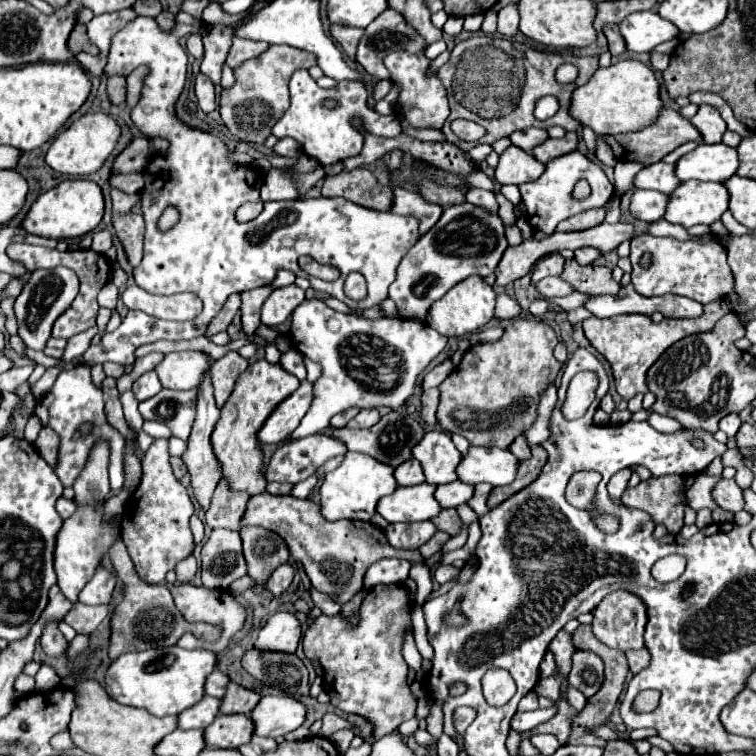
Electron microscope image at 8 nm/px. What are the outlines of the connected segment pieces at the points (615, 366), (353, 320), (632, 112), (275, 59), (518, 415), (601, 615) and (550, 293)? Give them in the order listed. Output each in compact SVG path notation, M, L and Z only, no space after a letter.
M719 299L715 303L709 303L703 307L703 315L699 319L663 319L661 323L653 323L647 315L617 315L609 319L597 319L589 317L583 321L583 333L589 339L589 343L609 361L615 389L617 393L629 401L637 393L647 393L645 385L645 373L647 369L657 361L657 357L677 343L679 339L695 333L705 333L715 327L715 323L729 311L727 299Z
M307 299L293 311L289 335L295 349L321 367L321 377L313 383L315 399L307 415L285 441L301 439L321 431L321 427L327 427L335 413L345 411L347 407L401 407L413 393L419 373L447 345L447 337L427 327L427 323L389 317L367 321L355 315L333 311L319 299Z
M627 59L609 67L599 67L585 85L577 87L577 91L573 91L569 113L597 135L617 135L651 125L657 119L661 105L655 73L645 63Z
M271 45L257 59L247 59L235 71L235 85L221 91L221 119L241 141L261 145L271 133L277 119L289 109L289 79L297 69L309 69L315 65L315 55L289 45Z
M533 317L517 319L505 327L505 333L495 343L479 343L465 351L459 367L439 385L441 399L437 409L437 421L443 431L463 435L471 445L481 447L499 447L507 449L515 437L519 437L533 421L535 411L539 405L539 393L555 381L555 375L561 369L561 363L553 357L553 349L557 345L555 331L545 325L543 321L537 321Z
M613 591L609 593L595 609L593 609L593 635L619 651L629 651L629 649L641 649L643 647L643 631L647 625L647 607L645 603L629 593L629 591Z
M545 277L539 283L535 283L541 297L565 297L573 291L569 283L565 283L561 277Z

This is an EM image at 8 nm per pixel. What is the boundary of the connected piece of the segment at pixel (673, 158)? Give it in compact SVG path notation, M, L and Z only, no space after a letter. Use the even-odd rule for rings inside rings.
M687 142L672 151L665 159L663 159L663 161L665 161L665 163L674 164L681 155L685 155L694 150L699 144L700 142Z

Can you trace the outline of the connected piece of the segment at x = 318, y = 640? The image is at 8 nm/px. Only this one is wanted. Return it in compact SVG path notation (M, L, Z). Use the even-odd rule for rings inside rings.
M377 585L365 597L359 611L359 625L349 627L339 615L325 617L321 615L305 633L303 633L303 649L307 657L315 657L323 665L323 689L329 693L331 703L345 713L357 713L367 717L375 725L375 739L391 733L403 721L415 717L417 697L409 691L407 685L407 663L401 655L401 635L409 625L409 607L407 607L407 589L403 585Z

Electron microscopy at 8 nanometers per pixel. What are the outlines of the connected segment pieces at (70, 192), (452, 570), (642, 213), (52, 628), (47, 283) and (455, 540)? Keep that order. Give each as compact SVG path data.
M89 179L63 181L37 197L37 201L31 205L29 213L25 215L21 227L25 227L25 231L41 235L41 237L55 237L55 239L81 237L81 235L93 231L101 223L103 209L105 209L103 193L95 181L89 181Z
M445 565L445 567L437 567L437 571L435 571L435 581L439 583L439 585L443 585L443 583L447 583L447 581L451 581L453 577L457 577L457 573L459 573L459 569L457 567L453 567L453 565Z
M635 189L635 193L631 195L629 213L639 221L651 223L651 221L657 221L663 217L665 205L667 205L667 195L663 195L659 191Z
M49 623L49 627L45 627L45 631L41 635L41 647L51 657L57 657L67 649L67 641L57 625L59 623Z
M55 267L55 269L39 269L33 271L29 283L21 291L21 295L15 301L15 313L19 321L19 337L25 341L25 345L33 351L43 351L49 337L51 337L51 327L55 319L71 305L79 291L79 279L75 271L67 267Z
M461 527L459 535L451 537L451 539L445 543L443 553L449 553L449 551L455 551L455 549L461 549L465 543L467 543L467 527Z

